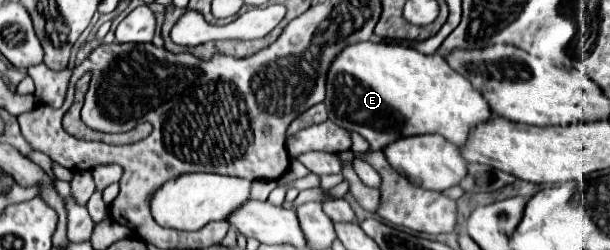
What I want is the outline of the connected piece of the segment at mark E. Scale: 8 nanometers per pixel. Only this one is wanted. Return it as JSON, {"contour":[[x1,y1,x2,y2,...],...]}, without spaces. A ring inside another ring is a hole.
{"contour":[[362,41,342,49,326,75,324,105,332,123,360,133,374,151,400,137,424,133,438,133,454,145,464,145,470,127,490,119,484,97,438,53,422,55,398,43]]}

